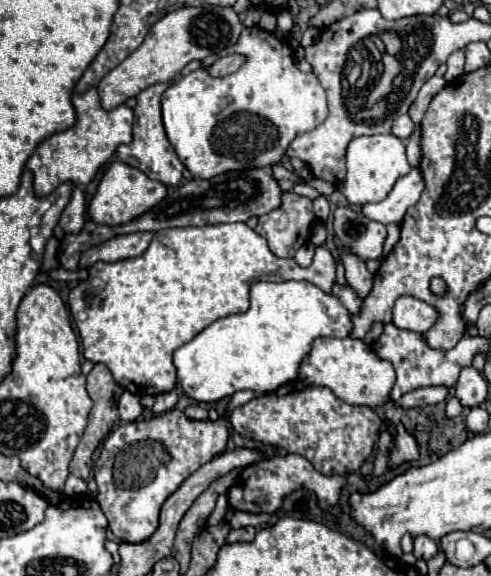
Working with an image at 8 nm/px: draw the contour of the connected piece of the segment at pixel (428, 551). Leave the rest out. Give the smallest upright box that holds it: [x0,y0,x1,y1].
[412,536,438,560]

